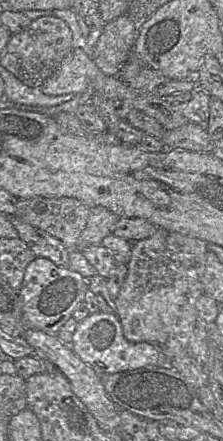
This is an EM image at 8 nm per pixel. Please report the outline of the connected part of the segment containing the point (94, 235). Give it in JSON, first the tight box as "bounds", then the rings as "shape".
{"bounds":[77,206,120,249],"shape":[[[104,206],[92,207],[86,227],[77,241],[77,249],[101,243],[104,238],[112,234],[114,226],[120,218]]]}

